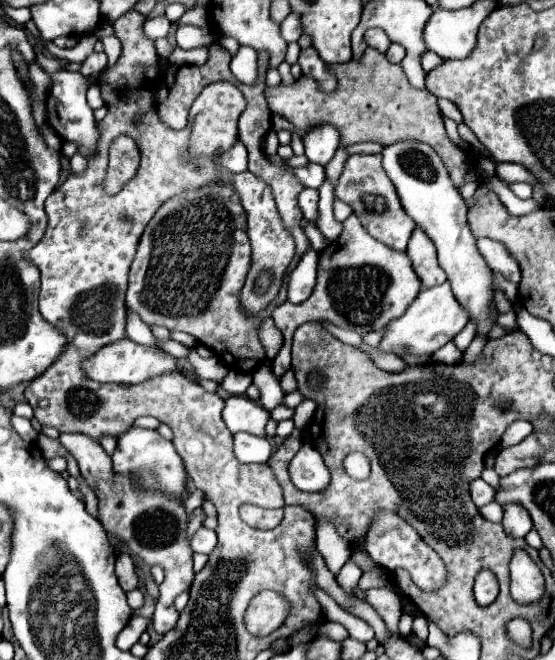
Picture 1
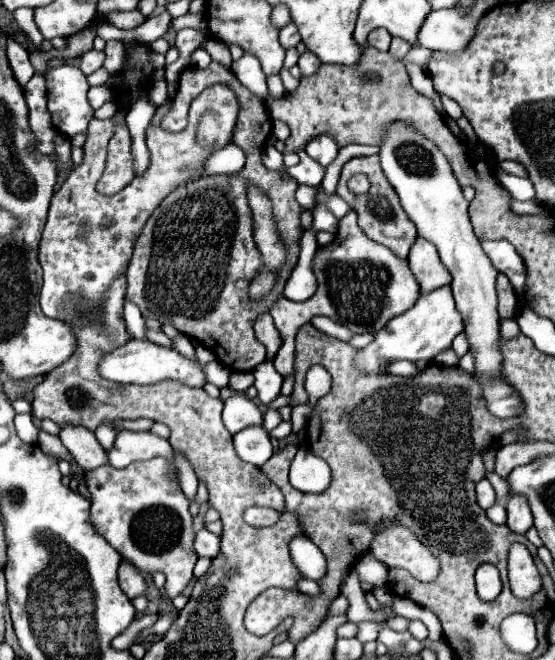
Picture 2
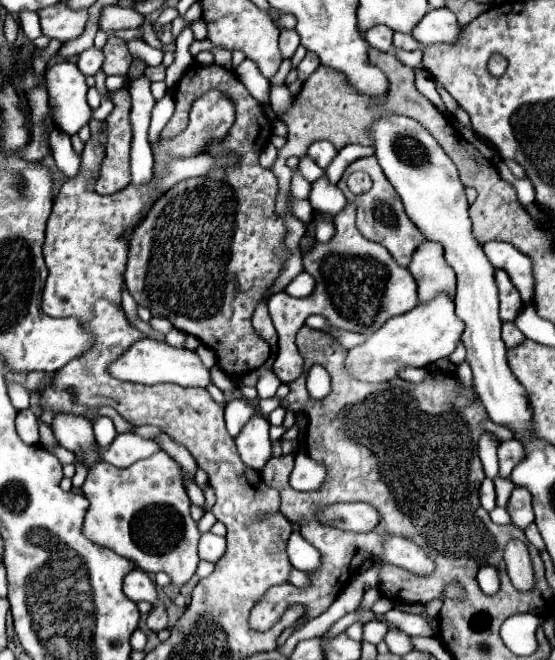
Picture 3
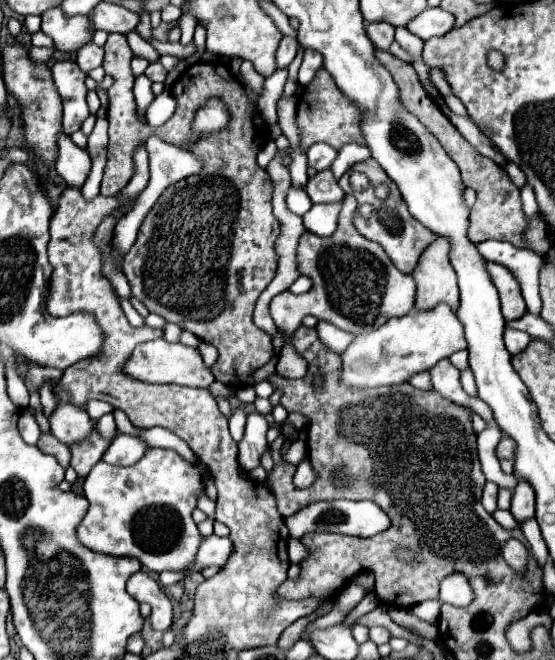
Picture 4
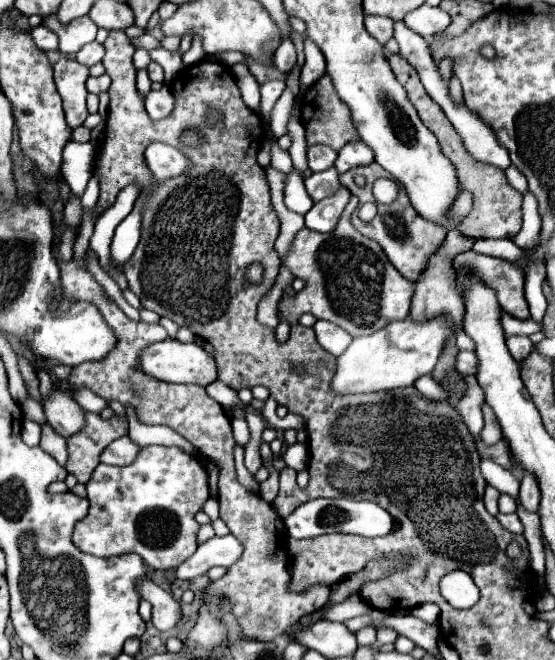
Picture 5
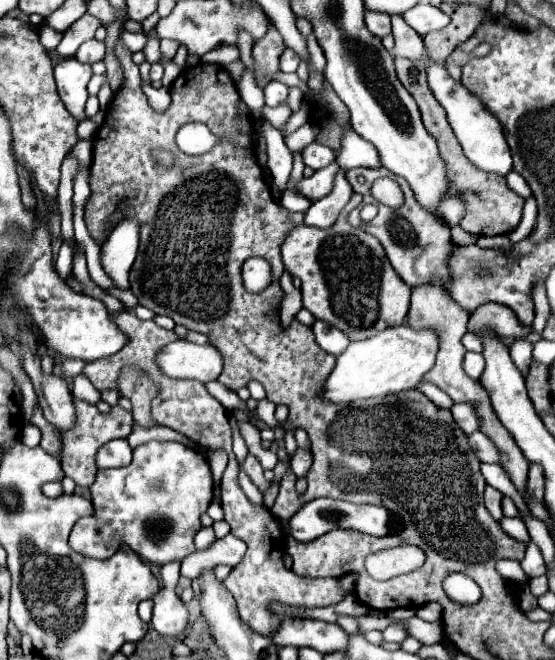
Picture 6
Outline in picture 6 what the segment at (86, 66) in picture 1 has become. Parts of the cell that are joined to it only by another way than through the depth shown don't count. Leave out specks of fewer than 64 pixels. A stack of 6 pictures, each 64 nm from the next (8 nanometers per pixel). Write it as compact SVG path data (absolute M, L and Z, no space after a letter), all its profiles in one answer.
M88 40L88 42L84 42L84 44L78 48L76 60L84 62L84 64L94 64L94 62L98 62L98 60L104 60L104 54L106 54L104 42Z

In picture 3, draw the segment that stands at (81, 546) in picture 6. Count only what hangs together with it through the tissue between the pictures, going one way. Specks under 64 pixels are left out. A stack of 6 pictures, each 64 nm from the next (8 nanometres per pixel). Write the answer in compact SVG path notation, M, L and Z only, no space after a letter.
M156 452L124 470L100 462L90 468L82 492L90 500L84 534L92 542L128 560L130 554L136 554L136 568L162 570L176 588L182 588L194 576L200 560L196 550L200 530L190 516L190 498L182 484L182 472L166 452Z

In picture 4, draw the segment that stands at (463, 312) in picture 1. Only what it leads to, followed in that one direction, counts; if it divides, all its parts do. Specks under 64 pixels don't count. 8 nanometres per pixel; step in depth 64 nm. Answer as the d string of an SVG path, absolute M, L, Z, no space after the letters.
M438 304L432 310L412 310L366 336L358 336L342 354L342 378L344 384L354 388L402 384L408 382L408 376L430 370L438 360L450 358L464 348L464 326L448 304Z

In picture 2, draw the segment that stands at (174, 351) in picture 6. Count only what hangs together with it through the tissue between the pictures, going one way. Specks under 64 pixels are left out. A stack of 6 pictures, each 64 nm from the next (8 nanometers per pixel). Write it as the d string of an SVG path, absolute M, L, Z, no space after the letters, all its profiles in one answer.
M128 340L124 346L114 348L112 352L104 354L98 364L98 374L104 380L112 380L118 384L154 384L154 382L160 382L166 378L180 380L188 386L204 386L206 384L202 370L194 362L190 362L176 350L156 346L148 340Z

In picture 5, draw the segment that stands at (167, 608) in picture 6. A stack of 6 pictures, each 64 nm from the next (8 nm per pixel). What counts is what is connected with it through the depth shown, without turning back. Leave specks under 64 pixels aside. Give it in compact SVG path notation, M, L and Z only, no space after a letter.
M148 578L140 580L140 584L136 586L138 594L142 600L152 604L152 624L160 630L172 630L176 626L176 622L180 620L182 612L180 612L180 604L172 598L170 592L162 590L160 586L156 586L154 582L150 582Z

